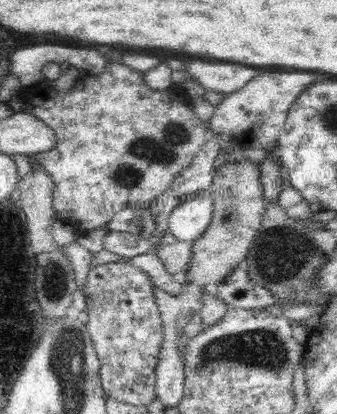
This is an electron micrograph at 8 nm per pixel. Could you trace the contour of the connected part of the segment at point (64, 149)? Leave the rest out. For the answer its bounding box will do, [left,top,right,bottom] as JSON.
[20,61,209,235]

